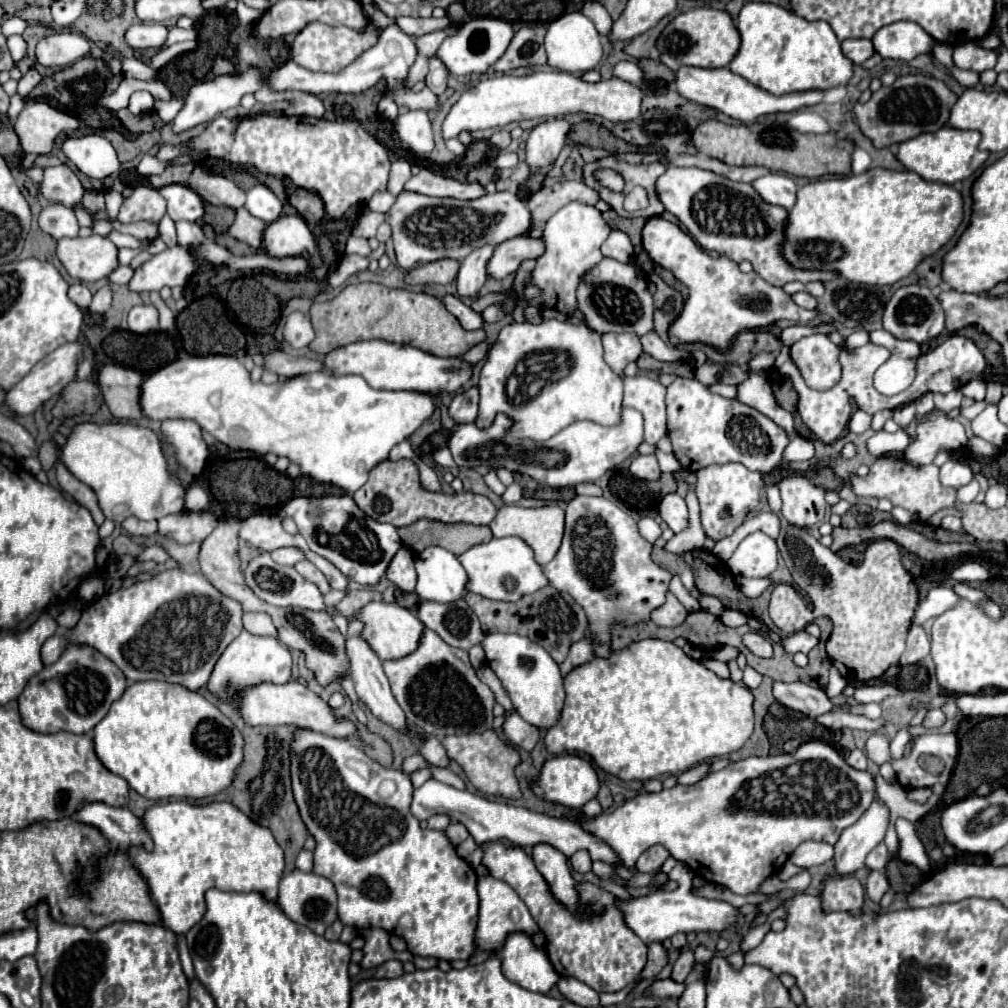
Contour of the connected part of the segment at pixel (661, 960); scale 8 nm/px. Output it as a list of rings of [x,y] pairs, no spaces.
[[[651,943],[649,945],[649,961],[647,961],[647,967],[641,971],[641,979],[655,977],[663,969],[665,963],[667,963],[667,951],[663,949],[663,945]]]

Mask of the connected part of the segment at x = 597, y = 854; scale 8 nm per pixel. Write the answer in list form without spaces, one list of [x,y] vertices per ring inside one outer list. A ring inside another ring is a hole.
[[[437,779],[425,781],[419,787],[419,791],[413,793],[411,813],[419,821],[425,821],[425,819],[429,819],[431,815],[437,815],[437,813],[445,813],[453,821],[463,823],[477,843],[501,841],[501,839],[505,839],[505,841],[509,841],[513,845],[519,845],[519,847],[525,847],[525,845],[533,847],[537,843],[549,843],[567,857],[571,857],[573,853],[585,849],[585,851],[589,851],[593,861],[603,861],[603,863],[609,863],[609,865],[621,865],[619,855],[605,841],[601,841],[593,833],[587,833],[585,829],[581,829],[579,825],[575,825],[571,821],[547,817],[547,815],[529,811],[525,807],[515,807],[515,805],[507,805],[507,803],[489,801],[489,799],[485,799],[481,795],[473,795],[469,791],[459,791],[455,787],[449,787],[449,785],[441,783],[441,781],[437,781]]]

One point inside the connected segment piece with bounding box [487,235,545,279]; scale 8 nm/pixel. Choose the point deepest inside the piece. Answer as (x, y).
(510, 254)

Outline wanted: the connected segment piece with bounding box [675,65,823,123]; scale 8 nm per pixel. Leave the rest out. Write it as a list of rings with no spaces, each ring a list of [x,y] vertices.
[[[681,65],[675,71],[675,87],[677,93],[689,101],[701,103],[705,107],[717,109],[733,119],[739,119],[743,123],[753,123],[755,119],[769,115],[769,113],[779,113],[779,111],[797,111],[805,105],[815,105],[823,99],[823,91],[805,91],[805,93],[795,93],[795,95],[781,95],[775,97],[753,83],[747,83],[747,79],[731,73],[727,67],[721,69],[701,69],[701,67],[685,67]]]

